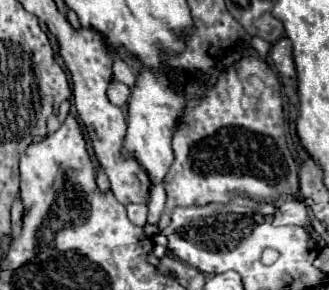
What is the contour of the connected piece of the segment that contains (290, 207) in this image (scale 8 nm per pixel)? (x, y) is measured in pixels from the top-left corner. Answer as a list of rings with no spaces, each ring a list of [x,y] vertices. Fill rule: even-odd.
[[[292,199],[292,201],[286,201],[286,203],[278,205],[272,223],[274,225],[300,225],[300,227],[310,225],[304,201]]]

